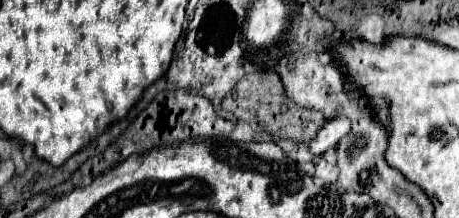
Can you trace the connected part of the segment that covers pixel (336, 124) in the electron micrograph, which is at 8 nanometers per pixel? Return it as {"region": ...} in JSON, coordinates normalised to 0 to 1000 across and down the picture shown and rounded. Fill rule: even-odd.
{"region":[[[730,537],[717,546],[691,610],[691,628],[673,656],[673,683],[682,711],[699,711],[708,702],[717,674],[730,674],[743,628],[752,628],[765,592],[765,555],[756,555],[756,537]]]}

